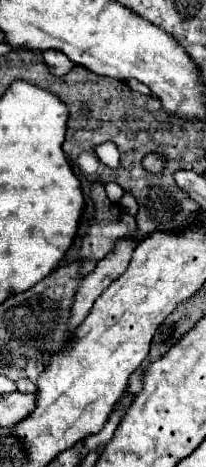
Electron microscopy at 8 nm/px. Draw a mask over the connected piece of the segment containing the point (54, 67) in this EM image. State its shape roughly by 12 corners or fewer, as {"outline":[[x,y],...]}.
{"outline":[[45,51],[45,63],[57,77],[75,65],[61,51]]}

